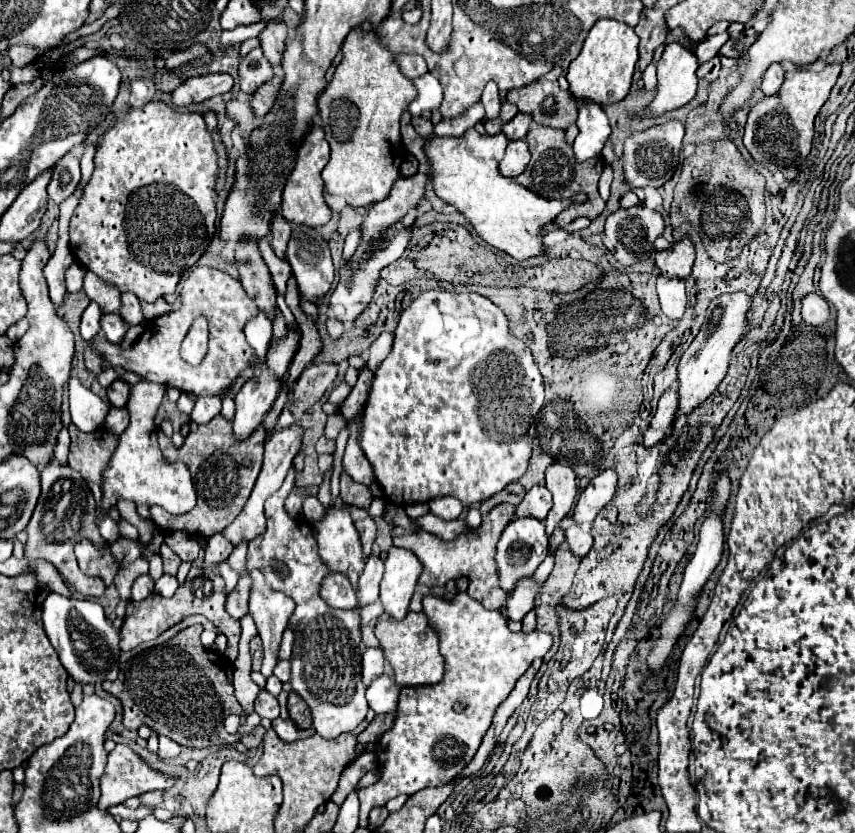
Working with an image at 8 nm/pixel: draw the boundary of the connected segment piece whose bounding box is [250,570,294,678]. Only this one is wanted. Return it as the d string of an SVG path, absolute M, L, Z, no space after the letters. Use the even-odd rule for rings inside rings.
M250 570L250 616L256 622L258 634L264 646L264 664L262 674L268 678L272 668L278 662L278 646L282 640L282 632L288 624L290 614L294 612L294 600L282 592L272 590L261 570ZM254 582L254 588L252 588Z

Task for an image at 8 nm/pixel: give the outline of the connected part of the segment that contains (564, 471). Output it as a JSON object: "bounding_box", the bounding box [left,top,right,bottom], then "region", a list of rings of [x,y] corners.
{"bounding_box":[546,462,576,536],"region":[[[560,462],[552,464],[546,470],[546,488],[552,492],[554,496],[554,508],[550,510],[546,522],[546,534],[550,536],[554,532],[554,528],[558,526],[558,522],[570,512],[574,498],[576,498],[576,474],[570,466],[564,466]]]}

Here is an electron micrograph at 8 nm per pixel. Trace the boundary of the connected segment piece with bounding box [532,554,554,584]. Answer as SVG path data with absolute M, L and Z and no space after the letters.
M548 554L548 558L544 560L544 568L538 568L532 578L536 578L536 582L542 582L542 584L544 584L546 578L550 576L550 572L552 572L552 564L554 564L554 556Z

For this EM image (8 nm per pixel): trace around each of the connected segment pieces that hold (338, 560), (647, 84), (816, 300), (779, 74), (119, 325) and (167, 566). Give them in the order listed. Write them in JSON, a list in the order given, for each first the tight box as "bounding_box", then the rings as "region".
[{"bounding_box":[314,506,364,588],"region":[[[330,506],[314,526],[314,536],[320,546],[320,556],[332,572],[344,574],[356,588],[364,570],[364,554],[358,530],[346,506]]]},{"bounding_box":[642,62,656,90],"region":[[[652,62],[652,64],[644,70],[642,80],[644,80],[644,88],[646,88],[646,90],[654,90],[654,88],[656,88],[656,62]]]},{"bounding_box":[802,294,830,326],"region":[[[806,294],[802,298],[802,320],[810,326],[822,326],[830,318],[828,302],[818,294]]]},{"bounding_box":[760,64,784,96],"region":[[[770,64],[768,70],[762,74],[762,82],[760,82],[760,88],[766,96],[770,94],[776,94],[776,90],[780,90],[782,86],[782,78],[784,78],[784,70],[782,66],[778,64]]]},{"bounding_box":[100,314,126,344],"region":[[[102,314],[100,318],[100,328],[104,332],[104,336],[112,342],[112,344],[120,344],[126,336],[126,324],[122,322],[122,318],[118,314]]]},{"bounding_box":[160,544,180,574],"region":[[[162,544],[160,556],[164,560],[164,574],[176,574],[180,568],[180,558],[168,548],[168,544]]]}]

